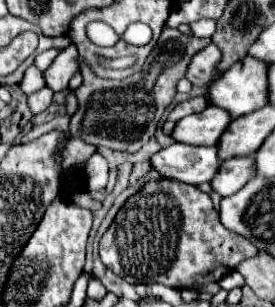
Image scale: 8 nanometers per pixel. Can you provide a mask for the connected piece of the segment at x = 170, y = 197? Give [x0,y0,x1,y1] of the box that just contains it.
[99,178,257,290]

